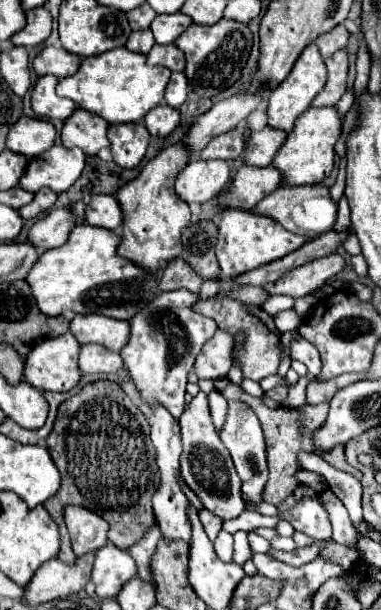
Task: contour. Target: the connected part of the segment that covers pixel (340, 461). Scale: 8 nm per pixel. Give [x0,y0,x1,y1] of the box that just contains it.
[322,447,362,479]

